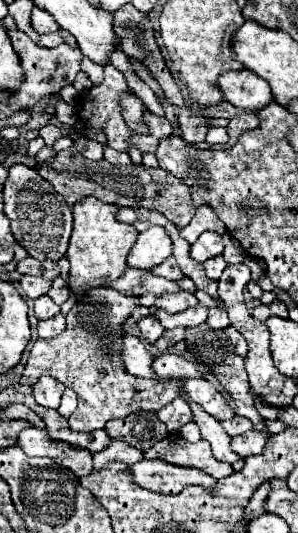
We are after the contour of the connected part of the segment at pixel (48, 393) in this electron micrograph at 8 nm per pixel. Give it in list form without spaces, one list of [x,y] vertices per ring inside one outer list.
[[[44,375],[44,377],[38,379],[38,383],[32,389],[34,389],[34,399],[36,399],[38,405],[50,407],[50,409],[58,409],[62,393],[64,393],[66,387],[60,381],[56,381],[54,377]]]

